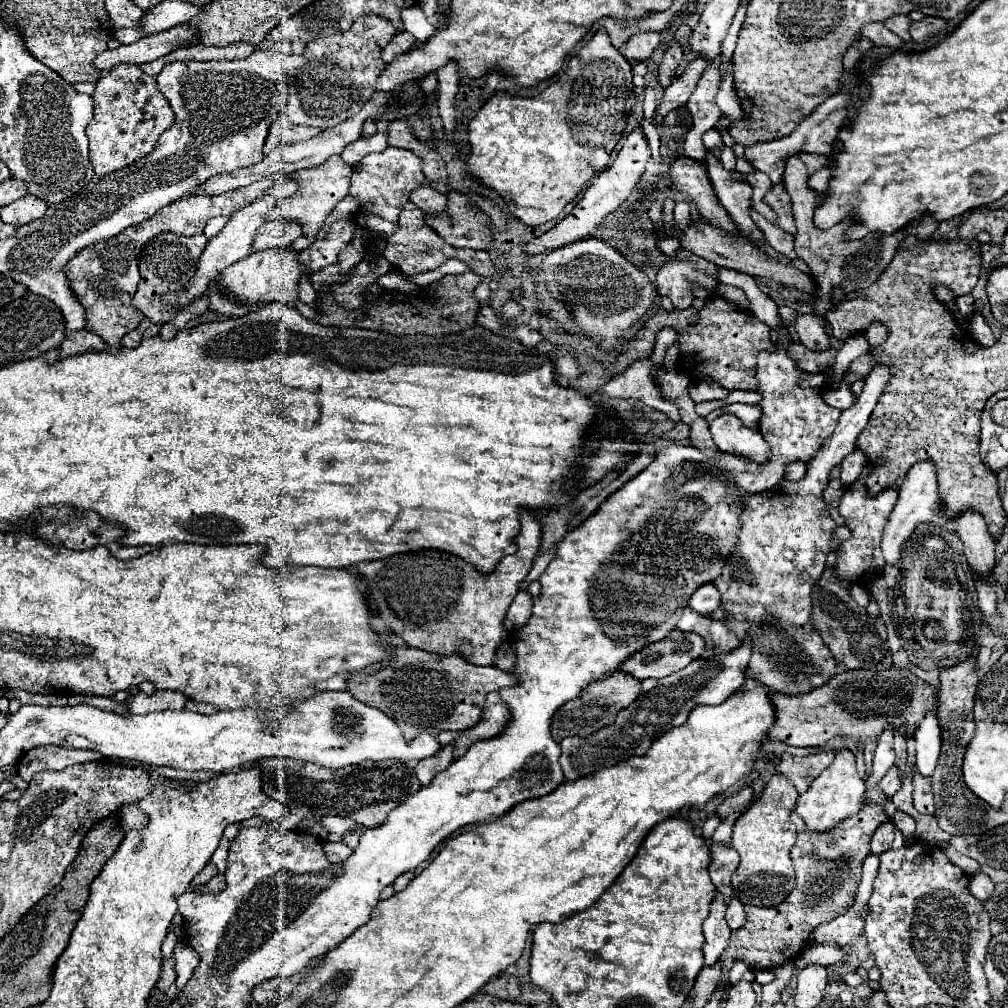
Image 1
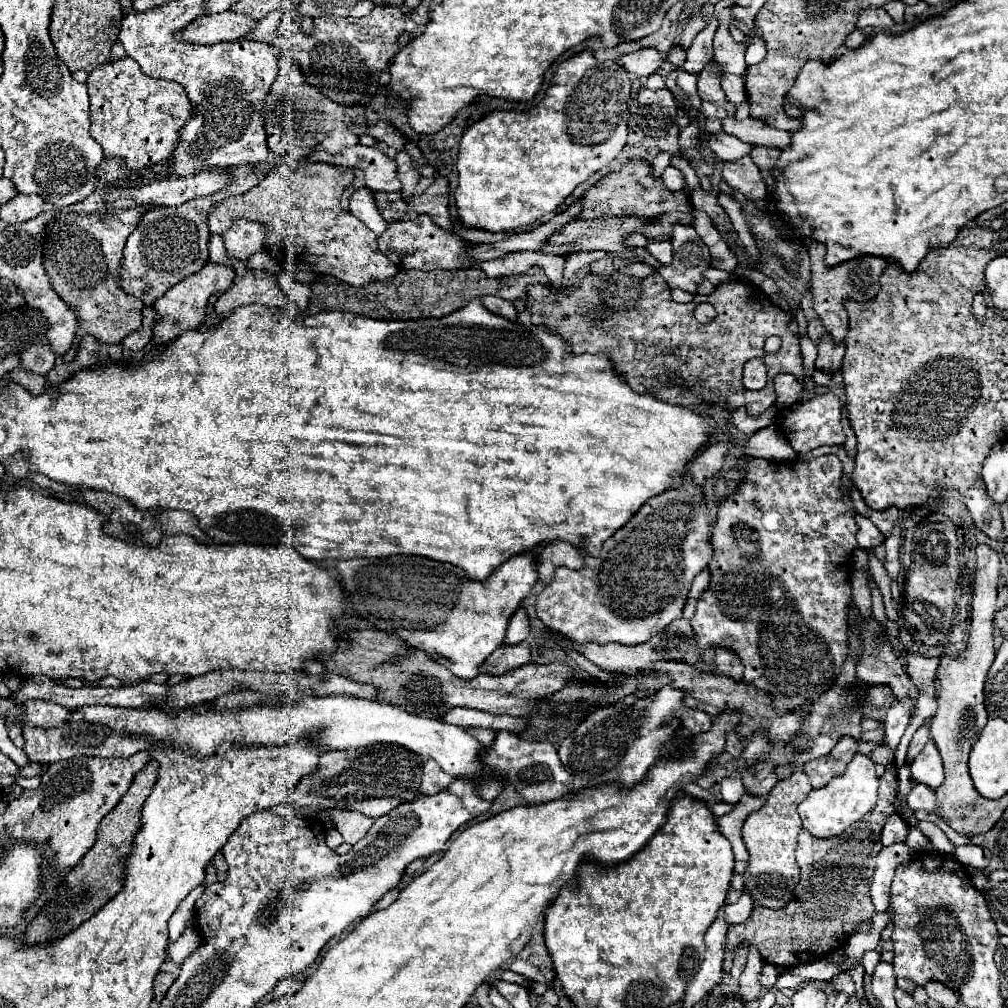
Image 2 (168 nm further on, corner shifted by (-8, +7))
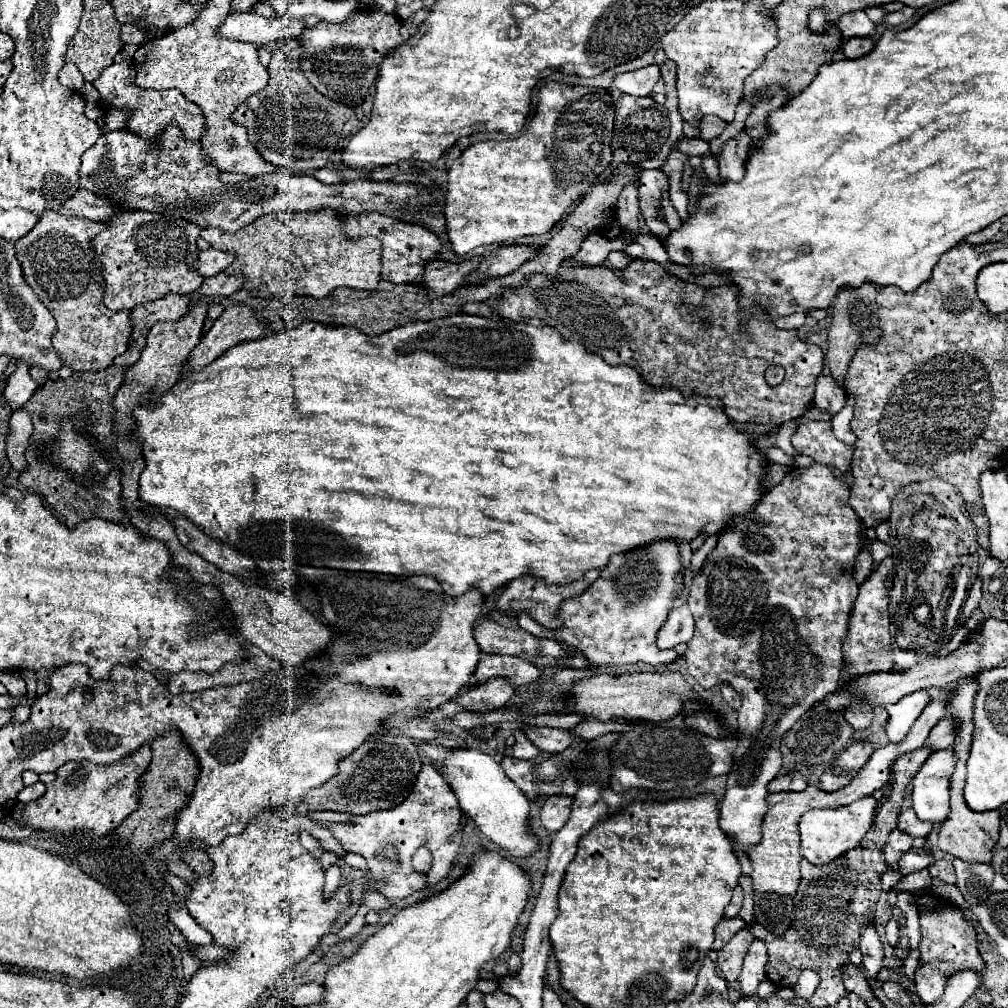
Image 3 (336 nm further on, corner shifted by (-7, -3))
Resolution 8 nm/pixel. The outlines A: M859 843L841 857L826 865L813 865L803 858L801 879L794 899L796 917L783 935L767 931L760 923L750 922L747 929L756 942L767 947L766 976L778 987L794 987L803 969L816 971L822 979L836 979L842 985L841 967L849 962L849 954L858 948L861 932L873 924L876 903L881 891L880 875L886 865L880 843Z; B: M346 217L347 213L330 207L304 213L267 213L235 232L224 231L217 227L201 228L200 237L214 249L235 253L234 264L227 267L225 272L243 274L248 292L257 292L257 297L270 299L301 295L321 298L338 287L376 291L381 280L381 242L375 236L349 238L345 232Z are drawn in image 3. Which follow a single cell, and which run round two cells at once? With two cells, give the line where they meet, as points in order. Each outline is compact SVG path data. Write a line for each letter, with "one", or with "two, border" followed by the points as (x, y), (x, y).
A: one
B: one

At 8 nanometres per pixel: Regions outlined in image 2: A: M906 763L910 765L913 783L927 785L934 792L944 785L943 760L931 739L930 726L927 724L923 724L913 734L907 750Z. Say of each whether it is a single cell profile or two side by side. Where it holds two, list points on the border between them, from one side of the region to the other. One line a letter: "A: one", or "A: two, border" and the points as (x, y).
A: two, border (930, 738), (919, 752), (909, 764)

